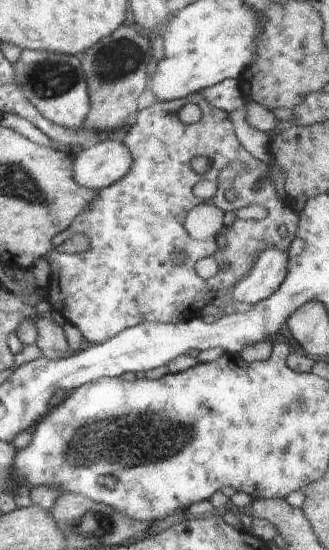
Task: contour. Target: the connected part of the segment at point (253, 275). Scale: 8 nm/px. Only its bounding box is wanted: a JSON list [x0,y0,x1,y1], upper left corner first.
[234,248,288,305]

